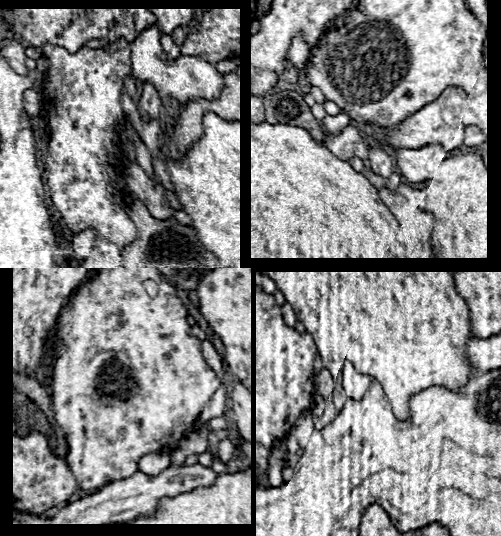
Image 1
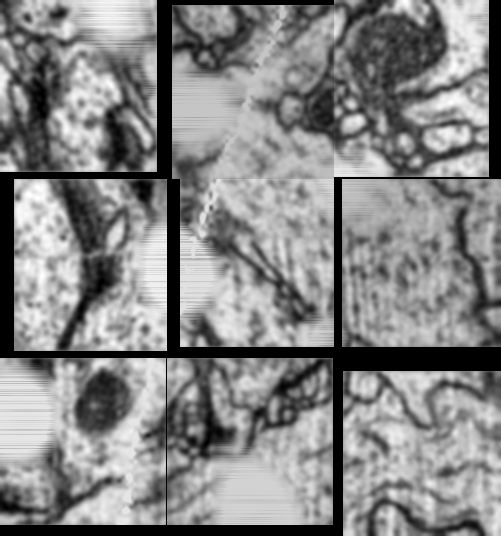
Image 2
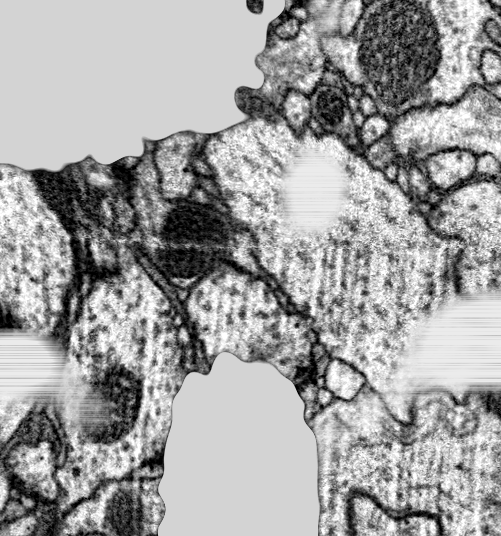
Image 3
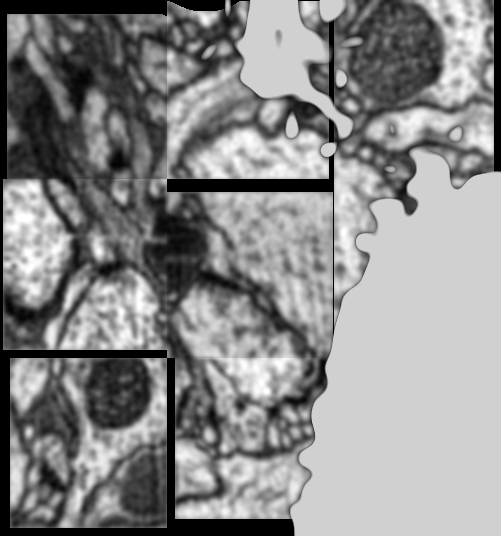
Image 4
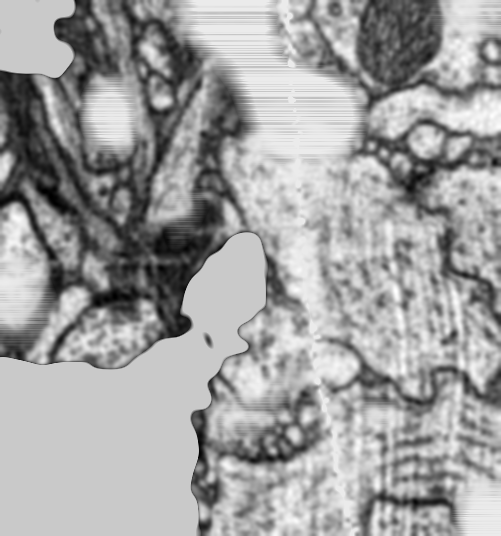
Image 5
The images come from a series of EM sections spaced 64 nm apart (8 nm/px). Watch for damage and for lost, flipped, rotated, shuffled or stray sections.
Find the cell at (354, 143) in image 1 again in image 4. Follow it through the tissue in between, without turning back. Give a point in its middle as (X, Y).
(350, 144)

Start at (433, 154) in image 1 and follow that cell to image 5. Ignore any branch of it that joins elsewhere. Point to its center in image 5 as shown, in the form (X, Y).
(424, 142)

